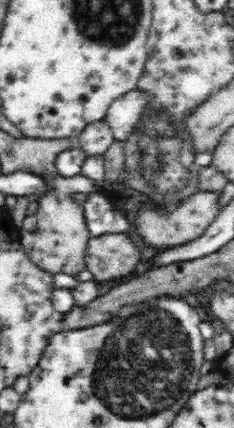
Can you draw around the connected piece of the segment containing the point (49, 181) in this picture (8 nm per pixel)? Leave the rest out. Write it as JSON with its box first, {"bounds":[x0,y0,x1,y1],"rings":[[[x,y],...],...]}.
{"bounds":[20,174,96,276],"rings":[[[83,174],[74,176],[55,176],[43,175],[45,181],[45,191],[37,197],[39,201],[38,209],[36,210],[37,229],[35,231],[20,230],[20,245],[21,249],[32,259],[34,265],[40,269],[47,271],[49,274],[55,276],[64,273],[71,276],[78,276],[85,270],[84,256],[87,249],[88,241],[92,238],[89,228],[86,224],[84,216],[84,208],[81,208],[78,203],[73,200],[75,193],[93,193],[96,191],[94,179],[89,179]]]}

